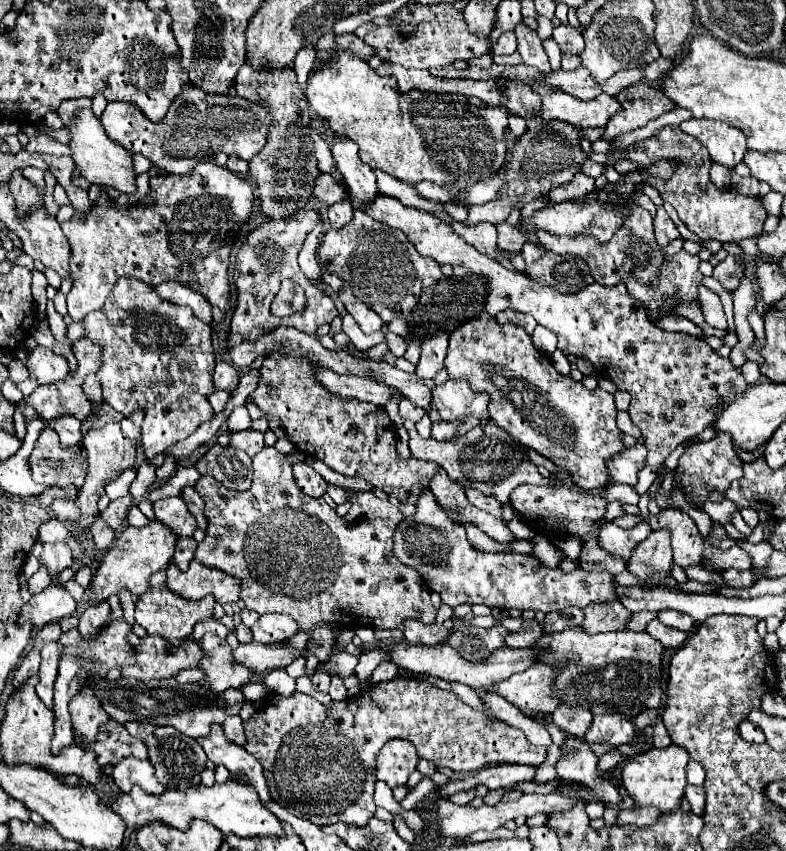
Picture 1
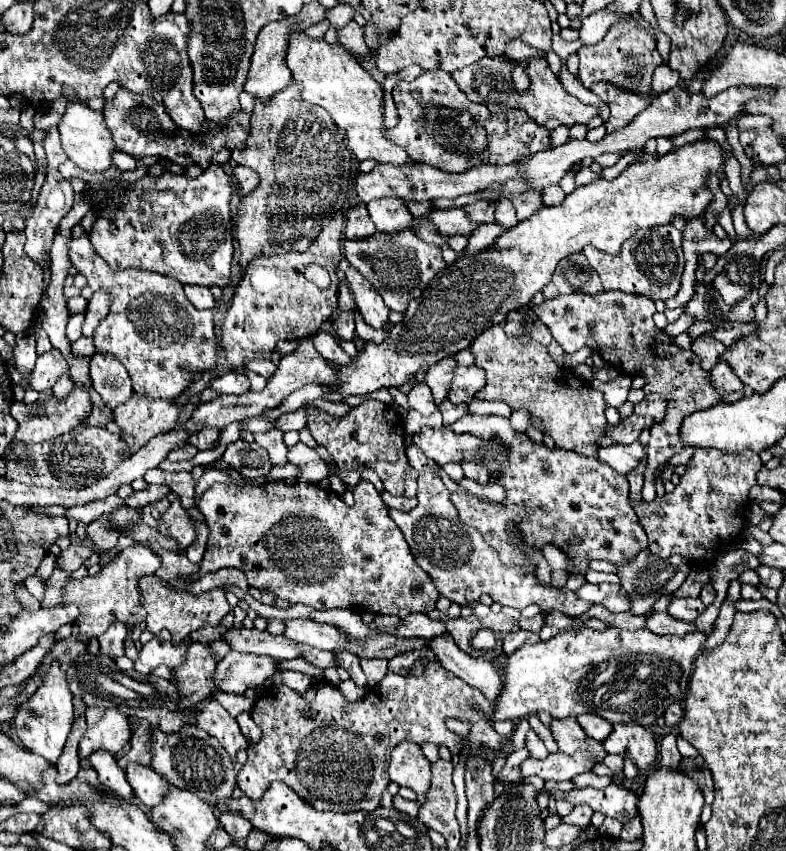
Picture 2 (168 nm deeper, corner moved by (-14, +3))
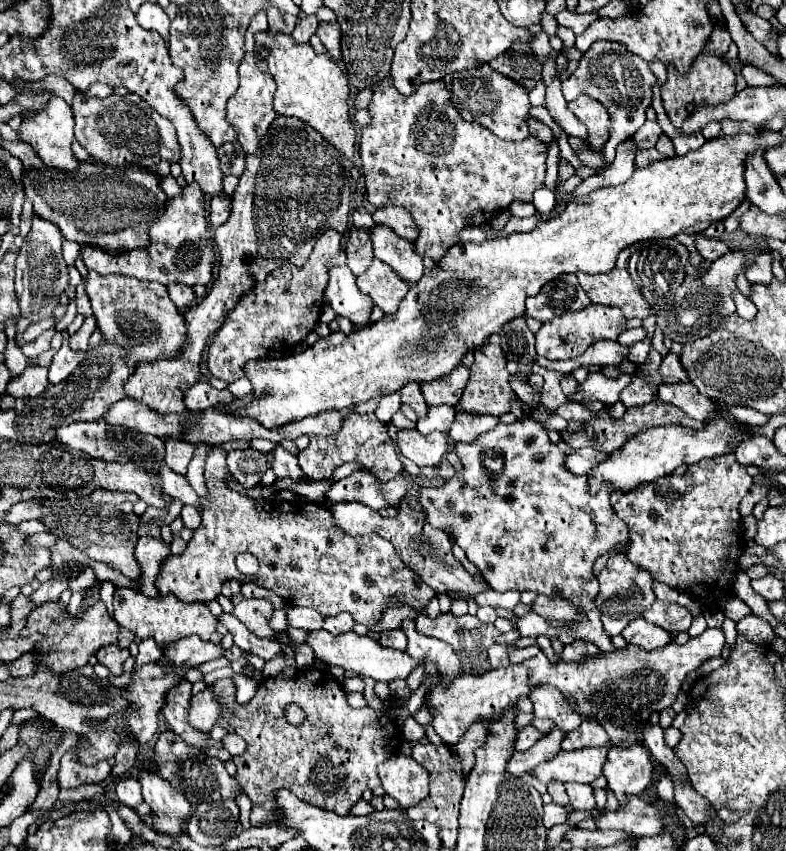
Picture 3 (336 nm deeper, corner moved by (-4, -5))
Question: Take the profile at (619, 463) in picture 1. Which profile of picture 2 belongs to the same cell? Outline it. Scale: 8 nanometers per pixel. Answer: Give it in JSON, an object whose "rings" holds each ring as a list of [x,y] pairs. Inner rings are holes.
{"rings":[[[639,440],[635,444],[607,446],[607,448],[599,450],[599,460],[607,462],[615,472],[627,476],[629,472],[633,472],[641,464],[645,450],[647,450],[647,446],[643,446]]]}

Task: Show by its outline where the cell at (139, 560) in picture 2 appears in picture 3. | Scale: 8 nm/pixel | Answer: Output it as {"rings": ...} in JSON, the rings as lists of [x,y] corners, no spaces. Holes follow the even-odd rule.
{"rings":[[[47,602],[43,606],[33,608],[29,612],[29,620],[25,628],[19,632],[21,638],[29,636],[31,632],[43,634],[43,640],[35,644],[35,666],[37,668],[49,668],[51,672],[67,672],[73,668],[81,668],[87,664],[87,660],[103,646],[117,644],[117,632],[119,624],[107,614],[107,608],[103,602],[95,602],[93,606],[85,608],[83,614],[77,614],[75,618],[65,612],[65,606],[61,602]]]}

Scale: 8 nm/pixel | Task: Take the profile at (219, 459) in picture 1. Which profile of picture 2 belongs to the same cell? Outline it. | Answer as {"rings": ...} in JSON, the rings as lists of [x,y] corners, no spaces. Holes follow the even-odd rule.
{"rings":[[[237,440],[229,444],[221,456],[221,462],[225,462],[227,466],[235,468],[241,476],[251,480],[267,474],[269,468],[273,466],[263,448],[259,448],[255,442],[249,444],[245,440]]]}

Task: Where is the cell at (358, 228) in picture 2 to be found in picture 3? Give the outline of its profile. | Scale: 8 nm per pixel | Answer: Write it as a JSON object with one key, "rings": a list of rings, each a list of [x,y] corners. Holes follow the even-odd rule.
{"rings":[[[351,228],[347,240],[345,240],[345,252],[347,252],[347,266],[353,274],[363,274],[373,264],[373,246],[369,232],[361,228]]]}

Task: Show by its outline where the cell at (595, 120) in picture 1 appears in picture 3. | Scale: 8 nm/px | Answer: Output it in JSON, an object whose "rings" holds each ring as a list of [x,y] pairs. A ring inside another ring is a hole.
{"rings":[[[481,64],[481,68],[469,68],[465,72],[447,74],[443,82],[451,92],[453,106],[465,120],[479,122],[481,126],[489,128],[503,140],[525,140],[529,136],[525,120],[531,118],[529,116],[531,102],[529,92],[521,84],[505,76],[499,76],[499,72],[493,72],[489,68],[489,64]]]}

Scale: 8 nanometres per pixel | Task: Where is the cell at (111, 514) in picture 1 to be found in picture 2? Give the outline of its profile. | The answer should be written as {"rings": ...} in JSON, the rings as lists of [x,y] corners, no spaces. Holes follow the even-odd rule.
{"rings":[[[111,514],[99,516],[95,522],[87,526],[87,536],[101,548],[101,550],[111,550],[117,546],[119,532],[111,524]]]}

